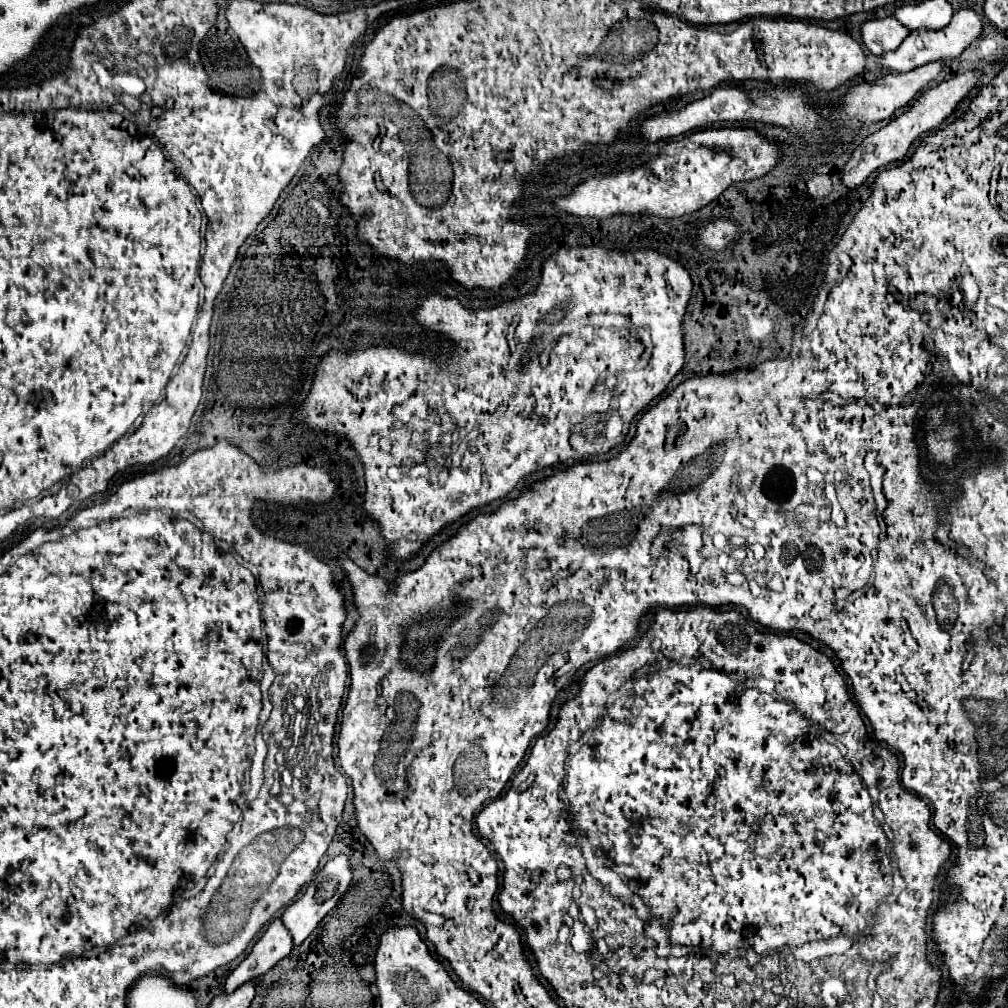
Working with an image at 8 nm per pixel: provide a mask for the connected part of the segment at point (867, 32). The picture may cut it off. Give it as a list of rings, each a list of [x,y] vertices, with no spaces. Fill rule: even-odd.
[[[892,16],[874,18],[860,26],[862,42],[874,56],[880,56],[882,52],[898,48],[898,44],[902,44],[902,40],[908,34],[910,30],[902,28],[902,24],[898,24],[898,20],[894,20]]]

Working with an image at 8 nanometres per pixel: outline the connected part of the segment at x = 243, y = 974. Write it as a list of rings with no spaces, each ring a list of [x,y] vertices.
[[[280,918],[272,922],[260,940],[254,944],[252,952],[238,964],[238,968],[226,978],[224,994],[232,994],[244,982],[256,980],[262,974],[270,972],[282,958],[286,958],[292,950],[292,940]]]

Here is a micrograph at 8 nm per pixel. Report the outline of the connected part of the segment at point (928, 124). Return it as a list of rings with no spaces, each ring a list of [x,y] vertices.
[[[966,72],[966,74],[962,74],[962,76],[956,76],[956,78],[948,80],[948,82],[942,82],[942,84],[938,84],[938,86],[928,88],[926,92],[922,92],[922,94],[916,98],[916,102],[914,102],[906,112],[902,112],[900,116],[896,116],[890,124],[886,124],[886,126],[880,128],[878,132],[866,136],[866,138],[856,146],[856,150],[852,152],[850,160],[846,162],[846,166],[844,166],[842,174],[840,174],[842,184],[844,184],[848,190],[854,190],[854,188],[858,188],[858,186],[868,178],[868,174],[872,174],[874,170],[886,166],[888,162],[894,162],[894,160],[904,158],[906,152],[908,152],[908,146],[910,146],[920,134],[924,134],[924,132],[928,132],[928,130],[936,128],[940,122],[944,122],[944,120],[956,110],[956,106],[958,106],[958,104],[962,102],[962,98],[972,90],[972,86],[980,80],[980,76],[982,76],[982,72]]]

